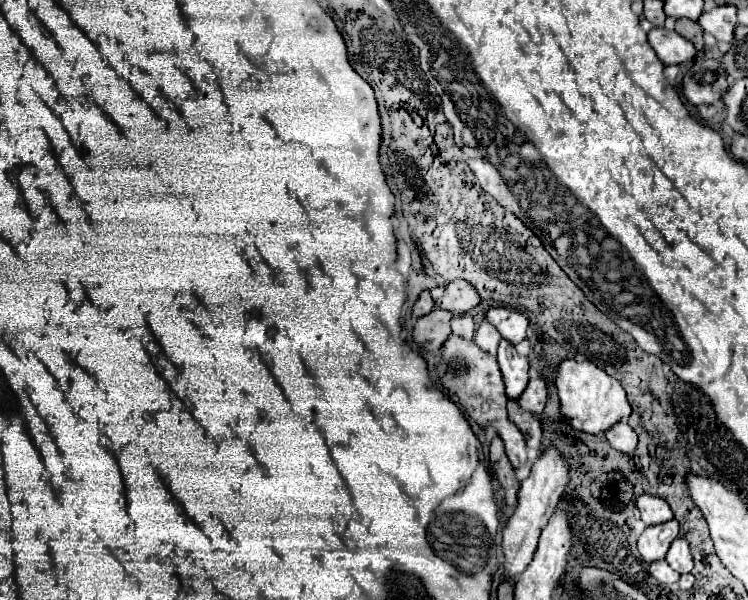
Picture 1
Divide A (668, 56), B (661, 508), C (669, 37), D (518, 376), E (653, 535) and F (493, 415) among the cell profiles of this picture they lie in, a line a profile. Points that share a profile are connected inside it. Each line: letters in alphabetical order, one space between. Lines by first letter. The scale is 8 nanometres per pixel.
A C
B
D
E
F

